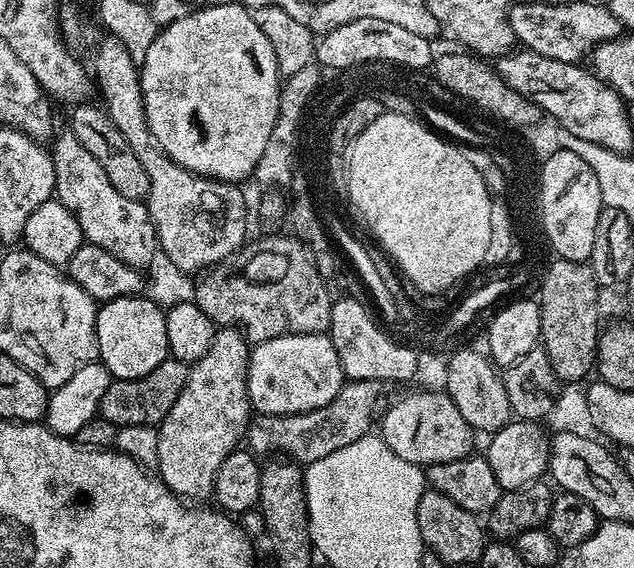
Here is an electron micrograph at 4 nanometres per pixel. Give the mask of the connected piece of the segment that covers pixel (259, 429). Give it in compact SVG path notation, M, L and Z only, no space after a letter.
M348 380L338 396L334 396L330 404L322 404L322 408L301 414L256 414L248 423L247 449L257 456L276 454L272 456L283 456L297 464L322 460L330 456L330 452L338 452L346 448L346 444L354 444L354 440L369 434L385 409L384 390L383 382Z

